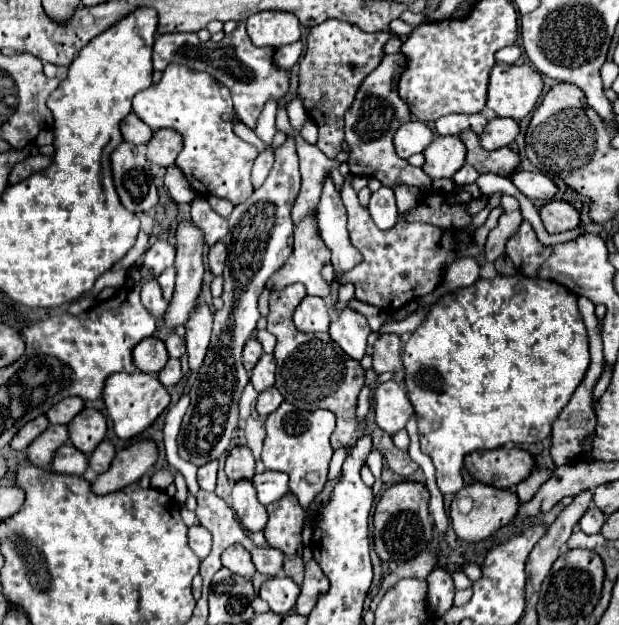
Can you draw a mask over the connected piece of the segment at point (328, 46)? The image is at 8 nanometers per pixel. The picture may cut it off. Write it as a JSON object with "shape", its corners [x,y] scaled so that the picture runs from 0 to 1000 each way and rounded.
{"shape":[[[525,32],[502,45],[496,61],[496,83],[483,112],[483,154],[499,189],[515,202],[512,237],[541,253],[554,234],[554,182],[570,166],[583,131],[609,109],[619,93],[619,74],[633,58],[628,51],[593,54],[570,38],[551,32]]]}

